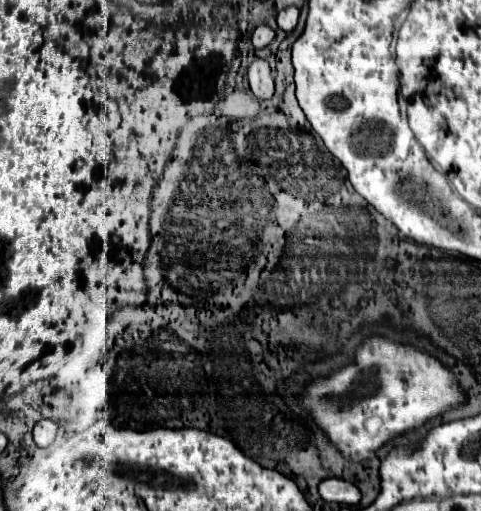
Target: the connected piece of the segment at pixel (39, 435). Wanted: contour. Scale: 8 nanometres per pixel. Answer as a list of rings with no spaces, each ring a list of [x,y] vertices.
[[[50,419],[38,421],[36,427],[34,427],[34,443],[38,447],[48,447],[54,441],[54,437],[56,437],[56,429],[58,429],[56,423],[50,421]]]

